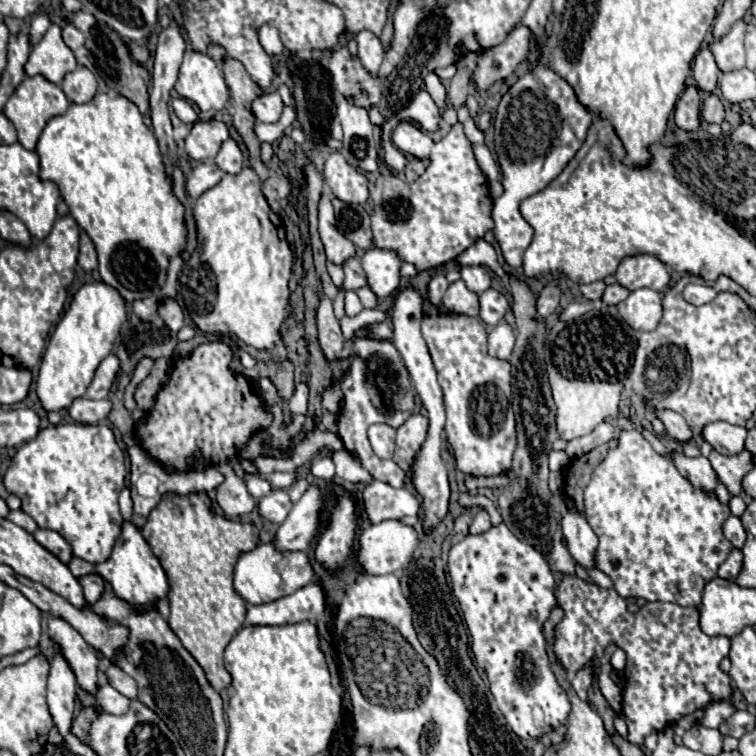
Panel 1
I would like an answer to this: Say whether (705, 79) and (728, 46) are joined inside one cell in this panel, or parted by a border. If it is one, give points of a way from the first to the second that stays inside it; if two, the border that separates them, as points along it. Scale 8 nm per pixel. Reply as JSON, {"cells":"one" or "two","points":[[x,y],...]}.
{"cells":"two","points":[[708,45],[709,49],[712,51],[712,54],[714,55],[716,64],[718,65],[719,71],[721,71],[721,73]]}

